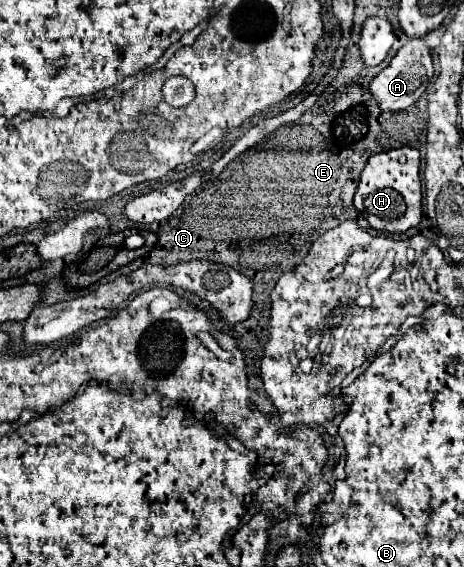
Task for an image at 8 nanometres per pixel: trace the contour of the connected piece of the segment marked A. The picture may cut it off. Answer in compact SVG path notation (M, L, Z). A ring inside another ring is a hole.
M408 39L396 53L396 57L390 61L390 65L384 71L380 71L378 77L372 79L370 93L376 97L382 111L403 111L420 99L432 77L434 77L434 63L430 47L426 45L424 39Z

